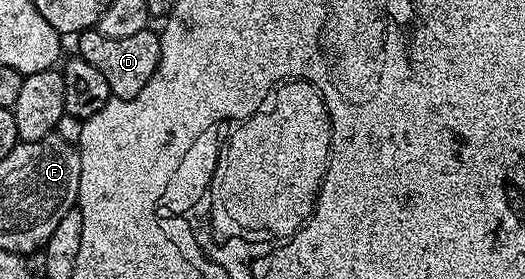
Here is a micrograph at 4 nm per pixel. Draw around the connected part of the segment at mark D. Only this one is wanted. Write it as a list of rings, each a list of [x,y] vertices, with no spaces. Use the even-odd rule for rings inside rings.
[[[94,28],[81,31],[76,35],[75,42],[77,42],[76,53],[106,78],[109,93],[114,98],[139,96],[147,80],[151,80],[151,76],[156,72],[161,59],[161,36],[152,29],[135,32],[135,36],[112,38],[103,36]]]

